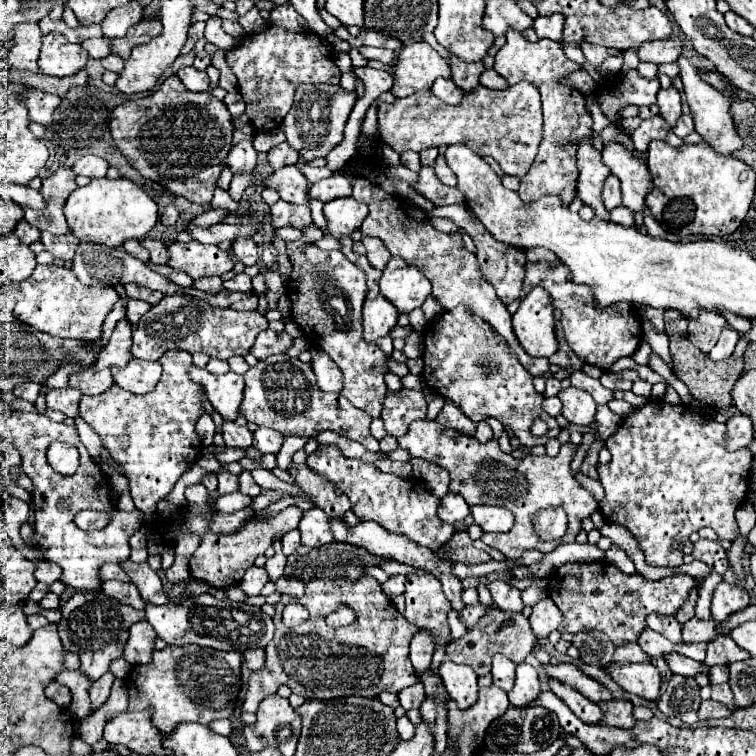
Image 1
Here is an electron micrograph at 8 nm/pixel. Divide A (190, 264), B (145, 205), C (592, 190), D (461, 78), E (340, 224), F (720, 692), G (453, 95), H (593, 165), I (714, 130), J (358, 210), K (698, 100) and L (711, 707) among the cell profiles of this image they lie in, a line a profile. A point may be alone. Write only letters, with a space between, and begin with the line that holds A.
A
B
C H
D
E J
F
G
I K
L

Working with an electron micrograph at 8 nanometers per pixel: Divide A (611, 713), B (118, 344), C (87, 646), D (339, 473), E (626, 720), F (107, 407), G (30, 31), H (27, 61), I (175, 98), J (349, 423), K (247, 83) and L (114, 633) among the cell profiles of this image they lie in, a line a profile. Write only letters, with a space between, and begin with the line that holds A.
A E
B
C L
D
F
G H
I
J
K

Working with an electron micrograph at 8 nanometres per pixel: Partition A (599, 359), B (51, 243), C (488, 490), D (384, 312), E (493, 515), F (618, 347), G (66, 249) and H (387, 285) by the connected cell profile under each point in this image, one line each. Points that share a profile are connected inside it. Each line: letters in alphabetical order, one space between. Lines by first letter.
A F
B G
C
D
E
H

